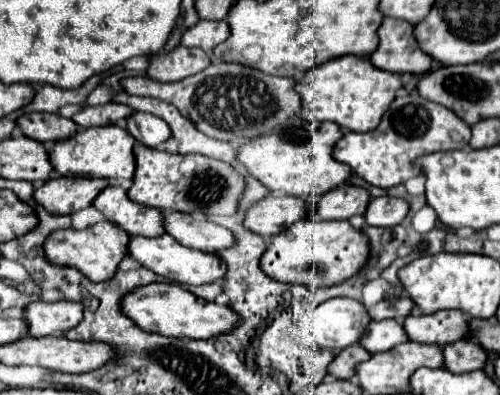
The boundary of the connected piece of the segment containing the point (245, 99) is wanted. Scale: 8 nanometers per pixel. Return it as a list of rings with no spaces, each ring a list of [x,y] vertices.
[[[214,62],[204,72],[184,78],[184,82],[172,84],[158,82],[148,76],[134,76],[122,80],[122,88],[128,94],[150,96],[170,102],[200,132],[232,144],[248,142],[260,134],[268,134],[268,130],[274,130],[276,126],[280,126],[280,122],[286,122],[288,118],[296,116],[300,110],[300,94],[296,94],[294,86],[294,78],[264,74],[260,70],[236,62]]]

